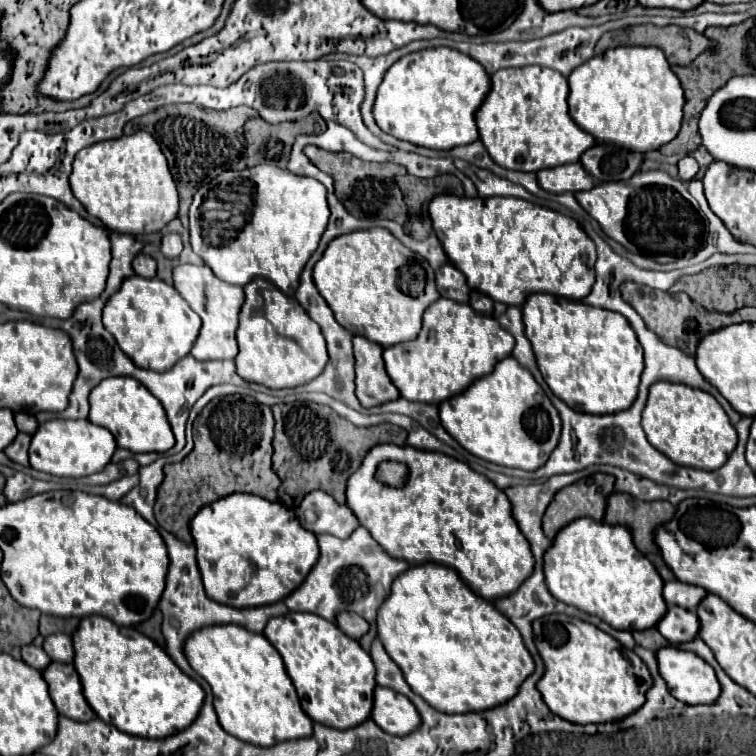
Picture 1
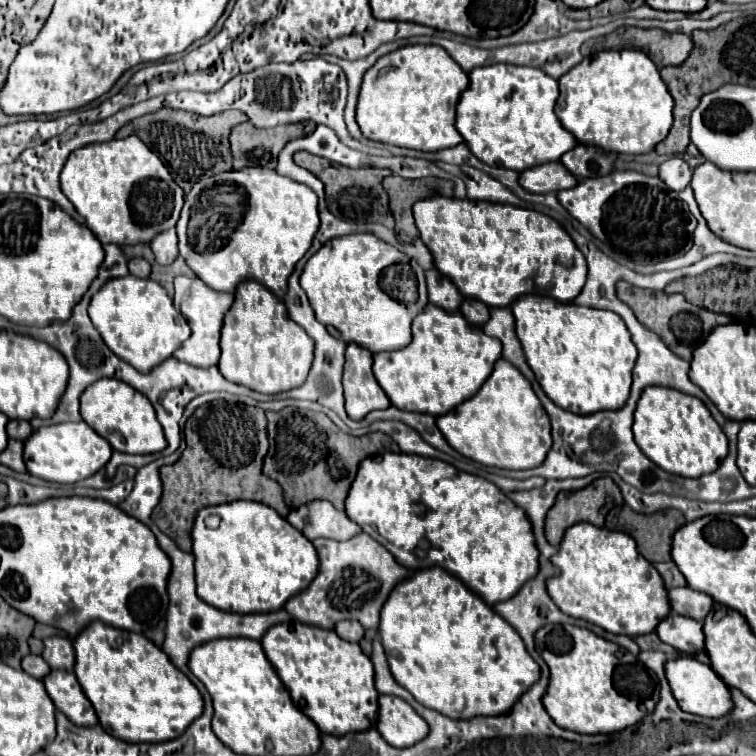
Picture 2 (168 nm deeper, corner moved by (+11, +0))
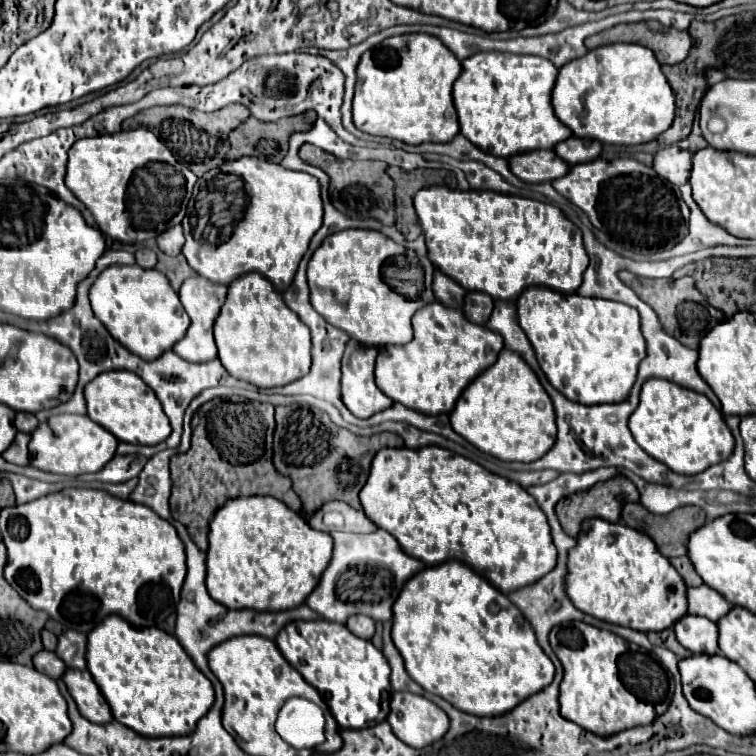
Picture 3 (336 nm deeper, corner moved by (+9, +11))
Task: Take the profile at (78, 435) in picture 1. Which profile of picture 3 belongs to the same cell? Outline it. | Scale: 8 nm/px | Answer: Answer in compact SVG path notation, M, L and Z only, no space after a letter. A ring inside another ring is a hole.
M54 415L46 423L40 423L32 433L30 461L34 467L58 475L96 473L114 457L116 445L118 439L98 423L90 421L88 415Z

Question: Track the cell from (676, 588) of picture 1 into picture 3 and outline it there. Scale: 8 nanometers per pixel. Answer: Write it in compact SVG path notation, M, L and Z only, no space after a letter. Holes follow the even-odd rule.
M700 585L700 587L690 587L688 593L688 611L692 615L702 615L708 617L710 621L718 623L718 619L722 619L728 611L732 609L732 605L720 597L718 591L714 591L708 585Z

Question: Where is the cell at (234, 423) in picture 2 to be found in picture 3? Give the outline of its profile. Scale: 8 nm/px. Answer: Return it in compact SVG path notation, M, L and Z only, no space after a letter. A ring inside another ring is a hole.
M242 397L214 399L208 401L192 417L192 447L184 455L174 455L170 461L172 473L172 497L170 509L172 517L186 525L192 541L206 551L208 549L208 531L214 513L224 507L230 499L248 497L248 495L270 495L284 501L292 511L300 511L302 503L292 489L292 481L280 475L272 467L272 437L274 437L274 407L270 403L248 401Z

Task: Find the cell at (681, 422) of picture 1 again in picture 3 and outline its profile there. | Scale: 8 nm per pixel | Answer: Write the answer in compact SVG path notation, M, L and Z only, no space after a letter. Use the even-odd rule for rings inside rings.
M648 379L642 385L640 405L630 417L630 431L650 457L680 475L698 475L708 467L726 461L734 449L734 437L712 401L706 395L666 379Z

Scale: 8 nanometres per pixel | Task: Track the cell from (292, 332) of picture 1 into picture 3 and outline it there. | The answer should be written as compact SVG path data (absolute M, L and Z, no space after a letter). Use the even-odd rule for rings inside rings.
M246 273L230 283L226 303L214 323L218 359L224 369L256 387L282 387L310 369L310 329L298 321L282 295L260 273Z

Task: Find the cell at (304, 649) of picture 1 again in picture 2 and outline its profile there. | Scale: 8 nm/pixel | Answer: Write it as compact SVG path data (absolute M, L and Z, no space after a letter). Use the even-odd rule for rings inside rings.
M288 620L268 628L262 648L290 690L292 702L320 732L344 736L346 732L362 732L376 722L378 692L374 688L374 668L356 642L342 640L334 630Z

